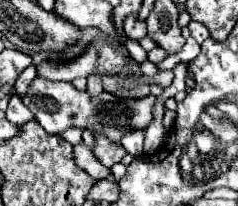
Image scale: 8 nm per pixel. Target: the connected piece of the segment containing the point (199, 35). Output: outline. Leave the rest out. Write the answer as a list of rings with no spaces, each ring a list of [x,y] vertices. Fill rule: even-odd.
[[[190,20],[190,24],[188,24],[188,30],[190,30],[190,36],[198,42],[198,44],[202,44],[210,34],[208,34],[208,30],[202,26],[202,24],[198,24],[196,20]]]

